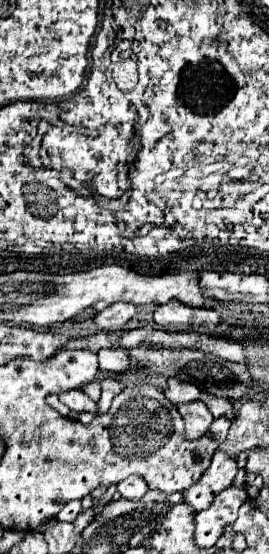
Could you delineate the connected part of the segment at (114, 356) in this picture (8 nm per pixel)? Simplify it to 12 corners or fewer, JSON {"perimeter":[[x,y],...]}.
{"perimeter":[[103,349],[99,371],[125,373],[133,365],[123,351]]}

